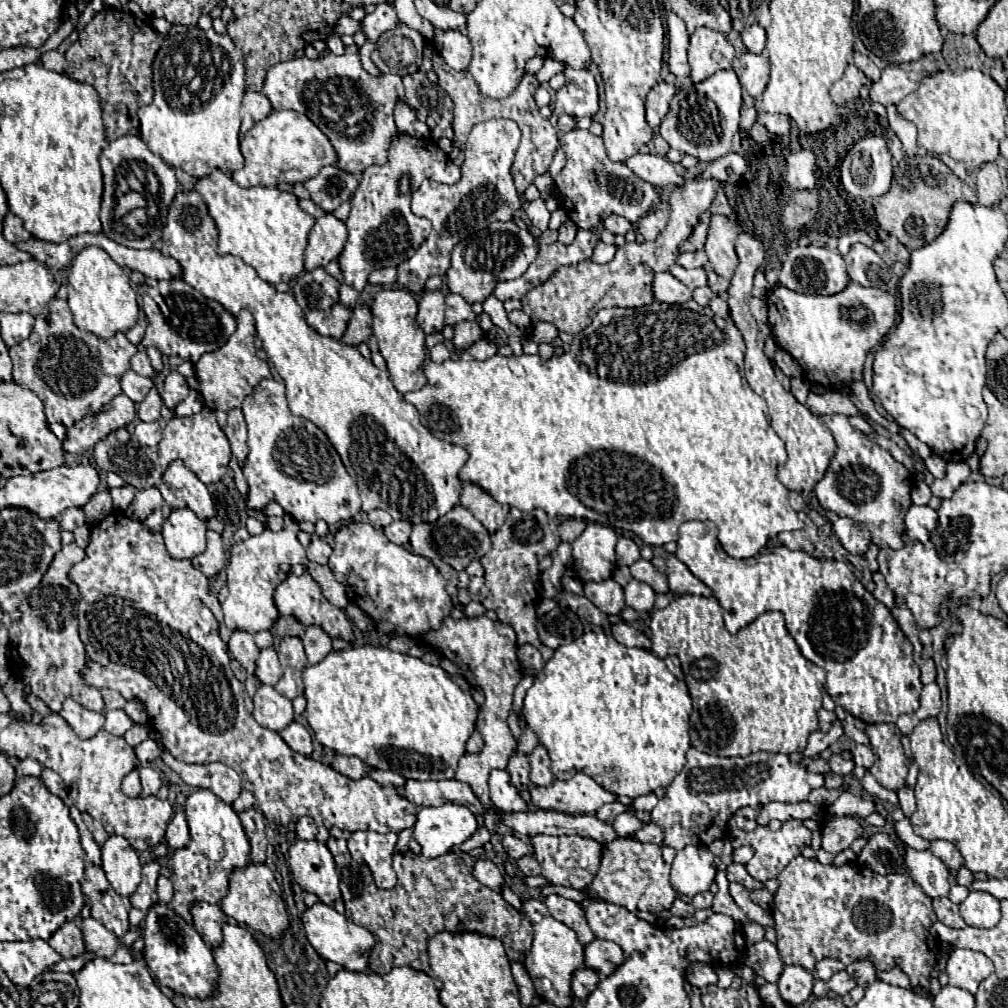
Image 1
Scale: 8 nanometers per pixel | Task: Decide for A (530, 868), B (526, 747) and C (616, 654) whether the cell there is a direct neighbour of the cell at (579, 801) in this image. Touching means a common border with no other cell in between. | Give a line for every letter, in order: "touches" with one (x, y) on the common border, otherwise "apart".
A: apart
B: apart
C: touches (590, 777)

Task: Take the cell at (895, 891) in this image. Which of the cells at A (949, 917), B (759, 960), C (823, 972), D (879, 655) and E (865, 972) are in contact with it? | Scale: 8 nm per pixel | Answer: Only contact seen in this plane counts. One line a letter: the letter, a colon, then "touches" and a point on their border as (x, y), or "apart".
A: touches (934, 910)
B: touches (779, 954)
C: touches (828, 957)
D: apart
E: touches (864, 959)

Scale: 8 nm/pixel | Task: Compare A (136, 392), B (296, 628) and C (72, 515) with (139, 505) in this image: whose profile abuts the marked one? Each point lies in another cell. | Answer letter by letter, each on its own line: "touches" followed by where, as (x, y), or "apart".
A: apart
B: apart
C: apart

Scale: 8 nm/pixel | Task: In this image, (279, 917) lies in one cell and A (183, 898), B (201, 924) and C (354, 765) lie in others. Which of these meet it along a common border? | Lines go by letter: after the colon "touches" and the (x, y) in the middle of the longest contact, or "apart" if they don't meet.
A: touches (229, 879)
B: touches (222, 910)
C: apart

